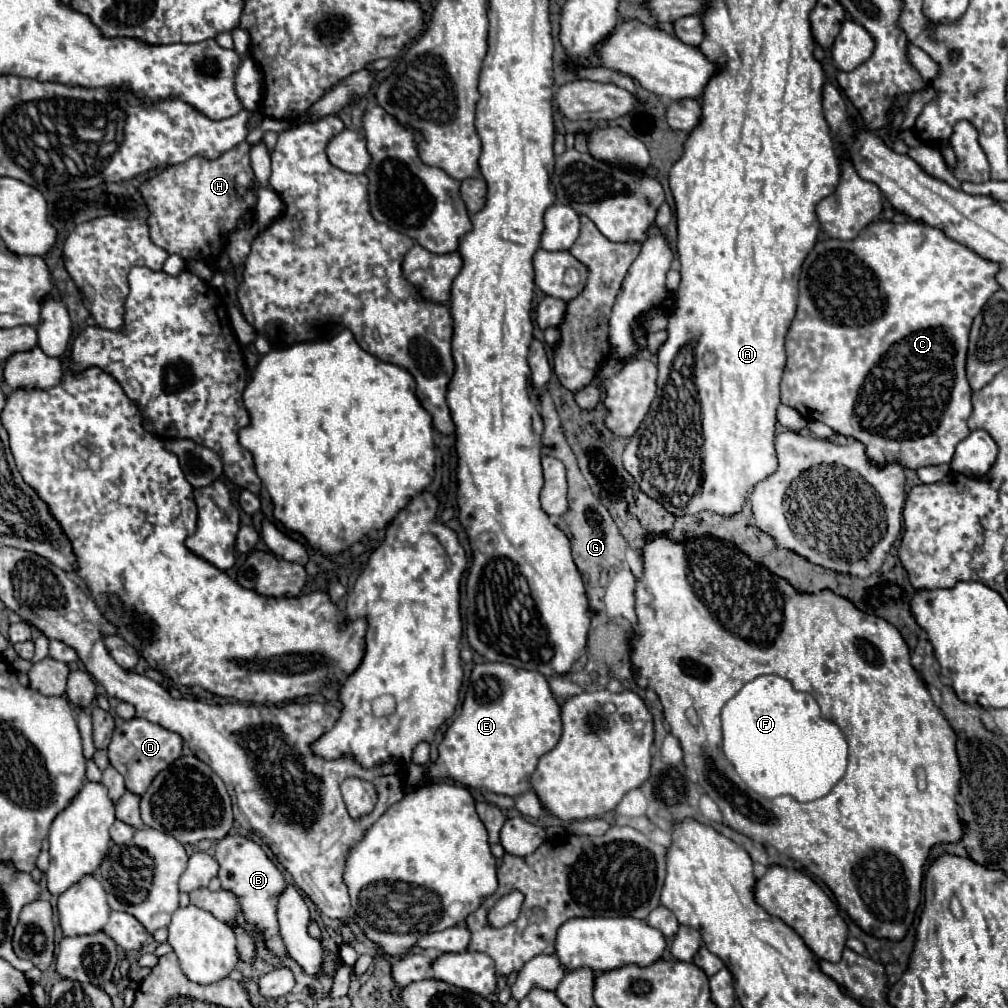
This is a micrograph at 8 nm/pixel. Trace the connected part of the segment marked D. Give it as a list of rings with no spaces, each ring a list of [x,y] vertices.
[[[132,718],[126,720],[122,726],[118,726],[108,746],[110,764],[124,776],[126,788],[138,796],[146,792],[146,786],[150,786],[158,770],[164,770],[166,766],[170,766],[170,762],[174,762],[174,758],[180,756],[182,756],[182,738],[144,718]]]

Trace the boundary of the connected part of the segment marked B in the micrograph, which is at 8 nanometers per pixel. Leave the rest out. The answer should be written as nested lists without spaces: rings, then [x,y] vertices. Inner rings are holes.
[[[228,834],[224,840],[220,840],[216,844],[214,858],[220,864],[218,878],[222,882],[222,888],[232,890],[238,896],[238,902],[242,906],[242,912],[244,912],[246,920],[256,924],[256,928],[260,928],[264,932],[266,946],[274,954],[284,956],[286,948],[284,948],[284,942],[280,940],[278,920],[276,920],[278,894],[282,894],[282,890],[286,888],[282,872],[274,866],[274,862],[266,856],[266,852],[254,840],[248,840],[240,834]]]

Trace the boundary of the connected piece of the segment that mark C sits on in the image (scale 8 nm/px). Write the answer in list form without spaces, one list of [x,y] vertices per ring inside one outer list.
[[[888,220],[872,222],[858,234],[858,238],[844,242],[844,240],[822,240],[818,242],[808,258],[802,264],[800,274],[800,298],[798,298],[798,310],[796,316],[788,328],[786,334],[786,368],[782,376],[782,404],[798,410],[806,420],[822,420],[826,426],[830,426],[834,432],[842,436],[850,436],[866,446],[866,458],[876,468],[886,466],[886,462],[898,462],[902,468],[918,470],[922,466],[932,464],[948,464],[954,446],[970,434],[966,420],[972,414],[972,388],[966,378],[966,356],[968,356],[968,334],[974,316],[982,310],[982,306],[990,300],[990,296],[1000,290],[996,282],[996,274],[1000,270],[1000,264],[986,260],[966,248],[964,244],[948,238],[940,228],[922,224],[918,220],[908,220],[902,224],[894,224]]]

